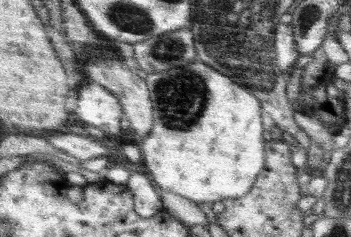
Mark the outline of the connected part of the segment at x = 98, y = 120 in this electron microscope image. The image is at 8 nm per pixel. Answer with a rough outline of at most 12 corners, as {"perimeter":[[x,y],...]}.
{"perimeter":[[91,81],[75,119],[117,136],[126,113],[119,95]]}

